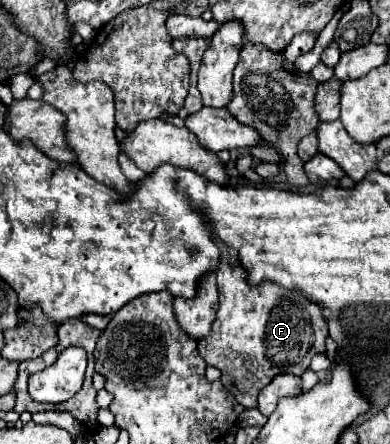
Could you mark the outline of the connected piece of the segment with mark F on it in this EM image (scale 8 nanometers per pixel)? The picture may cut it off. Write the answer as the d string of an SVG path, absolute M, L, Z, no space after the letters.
M222 248L222 260L216 272L220 308L210 336L198 342L198 352L208 366L222 372L220 380L224 388L228 388L242 406L254 408L258 390L270 384L274 376L302 376L316 354L326 354L328 326L322 320L320 308L296 292L286 292L286 288L278 288L278 284L250 288L246 284L246 272L238 268L230 248Z

